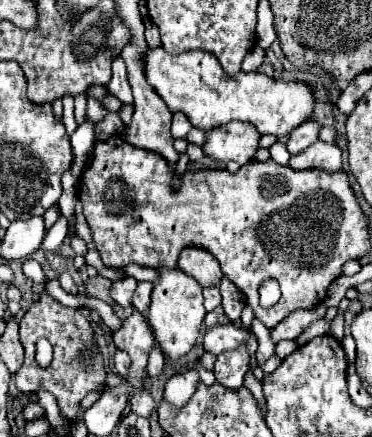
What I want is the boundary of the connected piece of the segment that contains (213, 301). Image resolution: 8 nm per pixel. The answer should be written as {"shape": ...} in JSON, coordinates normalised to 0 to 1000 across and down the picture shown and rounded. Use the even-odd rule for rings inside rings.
{"shape":[[[551,659],[546,664],[546,677],[551,677],[551,705],[567,714],[573,705],[594,700],[594,673],[589,673],[589,659]]]}

